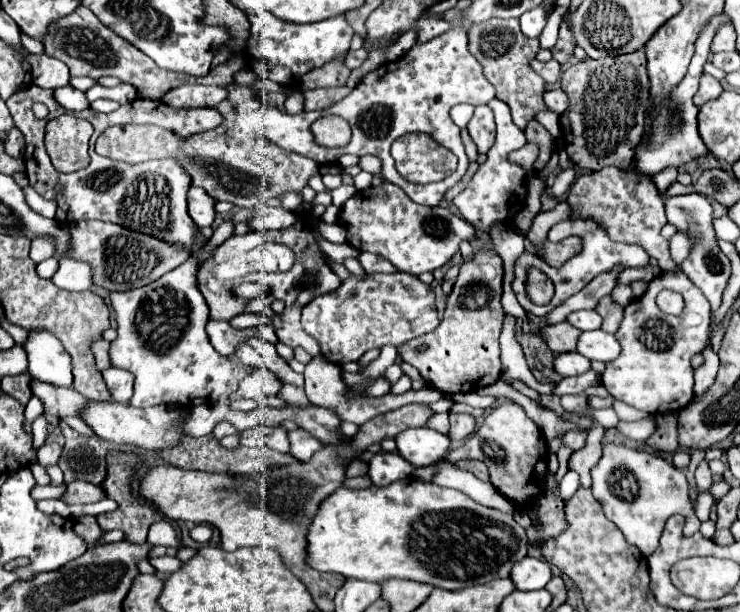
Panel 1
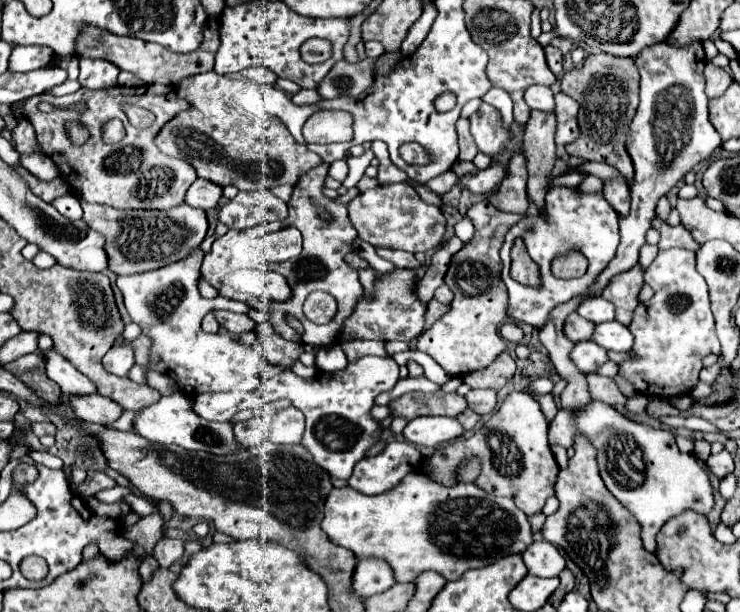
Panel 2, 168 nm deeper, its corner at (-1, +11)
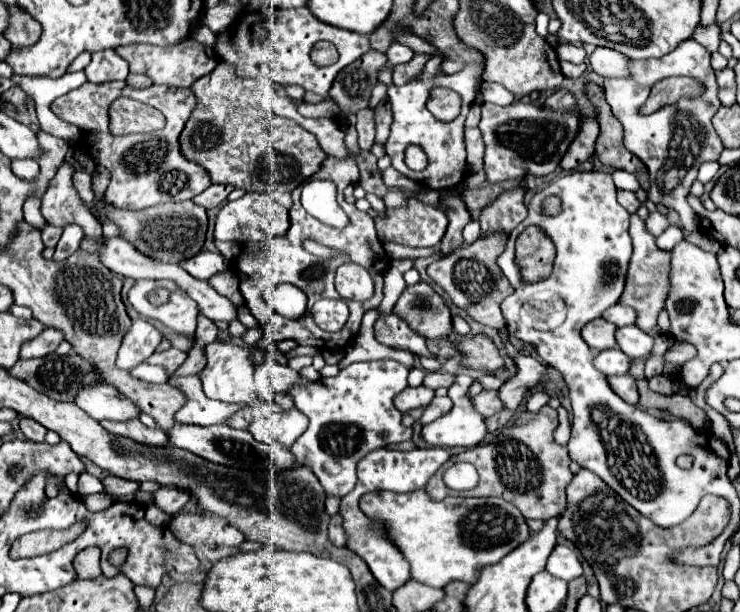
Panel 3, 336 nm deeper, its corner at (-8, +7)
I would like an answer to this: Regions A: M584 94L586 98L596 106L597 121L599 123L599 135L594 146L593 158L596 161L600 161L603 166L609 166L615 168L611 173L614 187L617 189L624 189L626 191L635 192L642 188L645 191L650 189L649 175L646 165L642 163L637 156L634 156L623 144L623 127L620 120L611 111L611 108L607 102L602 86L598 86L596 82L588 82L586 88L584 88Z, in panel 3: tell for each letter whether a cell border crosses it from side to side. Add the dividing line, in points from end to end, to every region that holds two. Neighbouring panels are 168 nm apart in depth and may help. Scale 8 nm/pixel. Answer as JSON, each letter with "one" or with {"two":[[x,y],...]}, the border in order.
{"A":{"two":[[616,170],[623,169],[629,171],[637,179],[641,187]]}}

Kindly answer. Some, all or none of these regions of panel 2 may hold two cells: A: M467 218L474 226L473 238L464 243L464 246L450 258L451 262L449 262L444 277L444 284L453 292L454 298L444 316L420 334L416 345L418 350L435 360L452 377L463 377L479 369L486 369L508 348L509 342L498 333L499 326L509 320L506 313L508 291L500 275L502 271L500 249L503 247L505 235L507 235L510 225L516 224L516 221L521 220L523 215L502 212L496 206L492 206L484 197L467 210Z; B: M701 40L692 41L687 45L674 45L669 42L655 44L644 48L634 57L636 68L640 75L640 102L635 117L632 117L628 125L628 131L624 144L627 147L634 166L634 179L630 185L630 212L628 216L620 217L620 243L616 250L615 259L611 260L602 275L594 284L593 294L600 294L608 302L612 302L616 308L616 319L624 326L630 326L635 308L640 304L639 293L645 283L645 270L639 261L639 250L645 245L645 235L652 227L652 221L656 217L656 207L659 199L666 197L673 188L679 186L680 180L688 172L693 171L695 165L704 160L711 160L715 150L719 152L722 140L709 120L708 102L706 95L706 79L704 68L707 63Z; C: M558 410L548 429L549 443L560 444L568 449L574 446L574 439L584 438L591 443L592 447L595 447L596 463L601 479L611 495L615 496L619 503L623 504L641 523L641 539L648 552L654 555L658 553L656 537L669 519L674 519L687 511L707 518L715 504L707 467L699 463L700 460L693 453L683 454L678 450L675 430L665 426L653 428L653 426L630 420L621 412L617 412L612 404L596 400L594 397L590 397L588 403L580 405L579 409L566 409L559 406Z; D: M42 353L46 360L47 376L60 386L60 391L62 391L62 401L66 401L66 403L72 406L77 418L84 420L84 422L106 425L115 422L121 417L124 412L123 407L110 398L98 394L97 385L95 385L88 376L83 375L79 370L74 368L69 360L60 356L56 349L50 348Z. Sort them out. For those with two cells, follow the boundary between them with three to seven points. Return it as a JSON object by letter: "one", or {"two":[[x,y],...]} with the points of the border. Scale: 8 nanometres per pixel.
{"A":"one","B":{"two":[[637,263],[615,274],[598,293]]},"C":"one","D":{"two":[[97,393],[71,398],[64,394],[62,395]]}}

